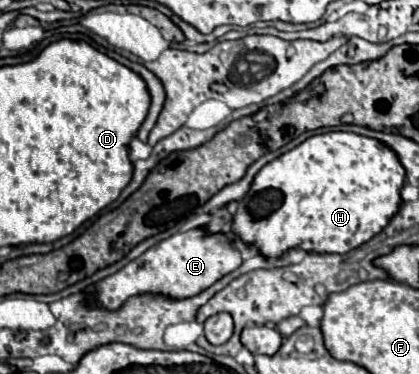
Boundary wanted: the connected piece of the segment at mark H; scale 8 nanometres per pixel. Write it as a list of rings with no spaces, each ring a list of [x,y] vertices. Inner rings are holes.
[[[351,132],[317,134],[257,172],[249,194],[237,206],[231,222],[231,236],[243,244],[255,246],[265,258],[281,258],[293,248],[321,254],[347,254],[369,242],[387,226],[401,206],[399,192],[403,182],[403,166],[399,166],[395,152],[387,150],[381,142]]]

